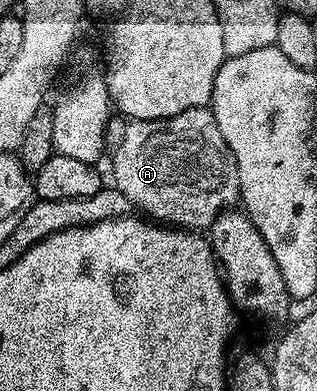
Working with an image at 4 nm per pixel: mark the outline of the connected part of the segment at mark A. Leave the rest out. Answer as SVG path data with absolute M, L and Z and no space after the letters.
M208 106L188 107L183 113L175 113L175 117L166 119L135 119L126 122L123 139L119 141L117 147L112 148L111 155L113 155L112 186L116 187L119 193L123 193L123 197L127 197L130 208L137 210L138 207L139 210L146 211L146 213L141 213L148 216L150 220L160 221L162 224L172 225L177 229L208 229L215 221L215 217L219 217L222 211L232 208L240 200L241 190L239 189L235 157L231 153L227 141L223 141L223 133L219 133L219 125L215 125L215 117Z

